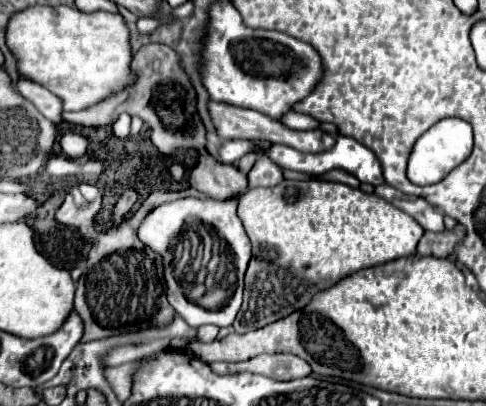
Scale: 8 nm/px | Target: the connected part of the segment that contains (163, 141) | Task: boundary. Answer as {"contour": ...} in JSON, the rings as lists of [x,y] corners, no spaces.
{"contour":[[[165,44],[141,46],[135,52],[131,70],[137,74],[131,86],[125,86],[123,90],[107,96],[105,100],[81,112],[63,112],[61,118],[65,122],[81,126],[107,126],[113,124],[121,112],[127,112],[131,116],[141,116],[143,122],[149,124],[151,140],[163,154],[171,154],[179,148],[205,148],[205,128],[195,110],[195,90],[189,84],[187,74],[181,70],[179,56],[173,52],[173,48]]]}

